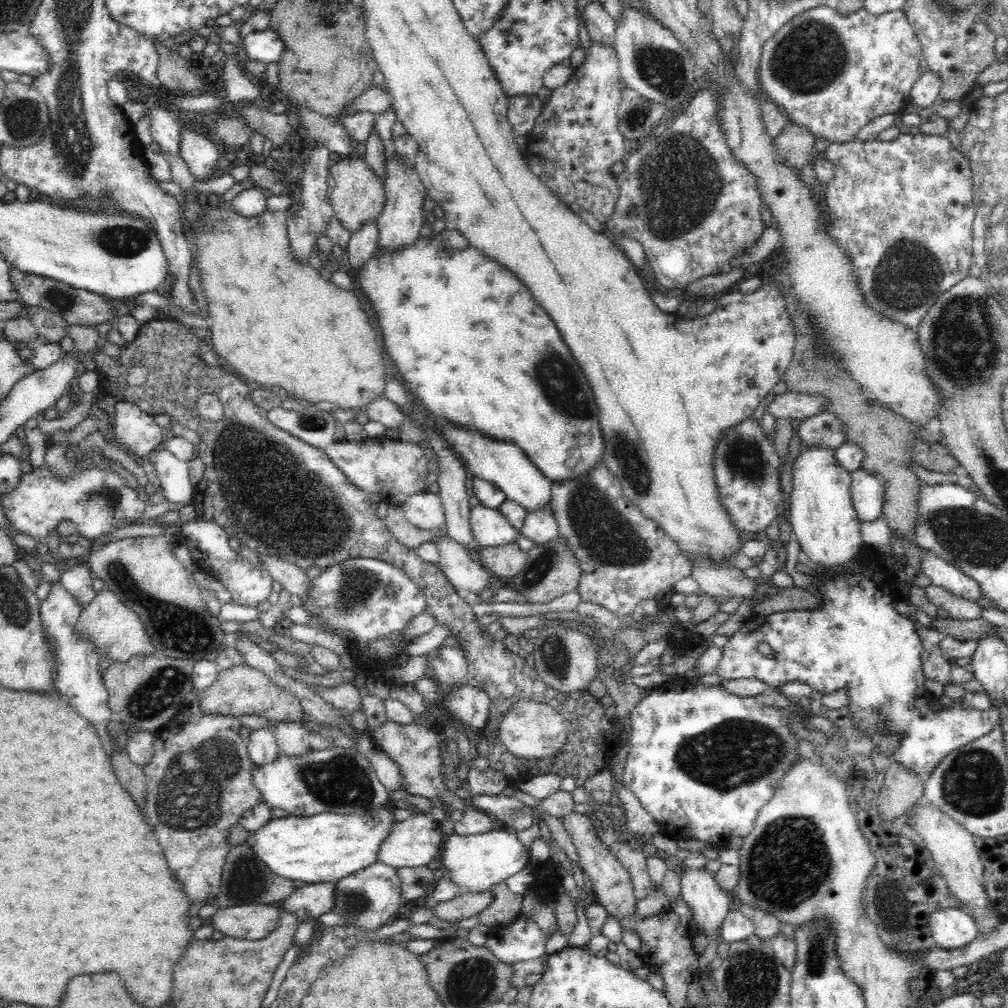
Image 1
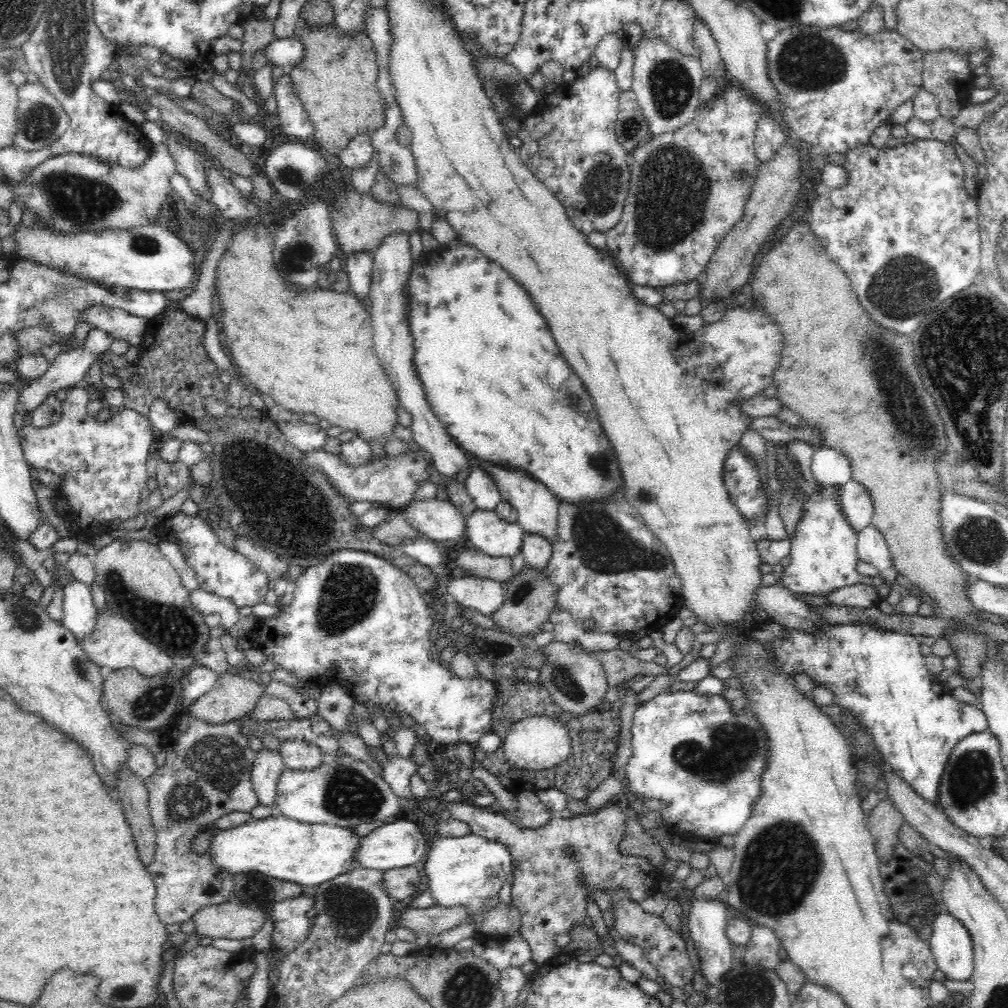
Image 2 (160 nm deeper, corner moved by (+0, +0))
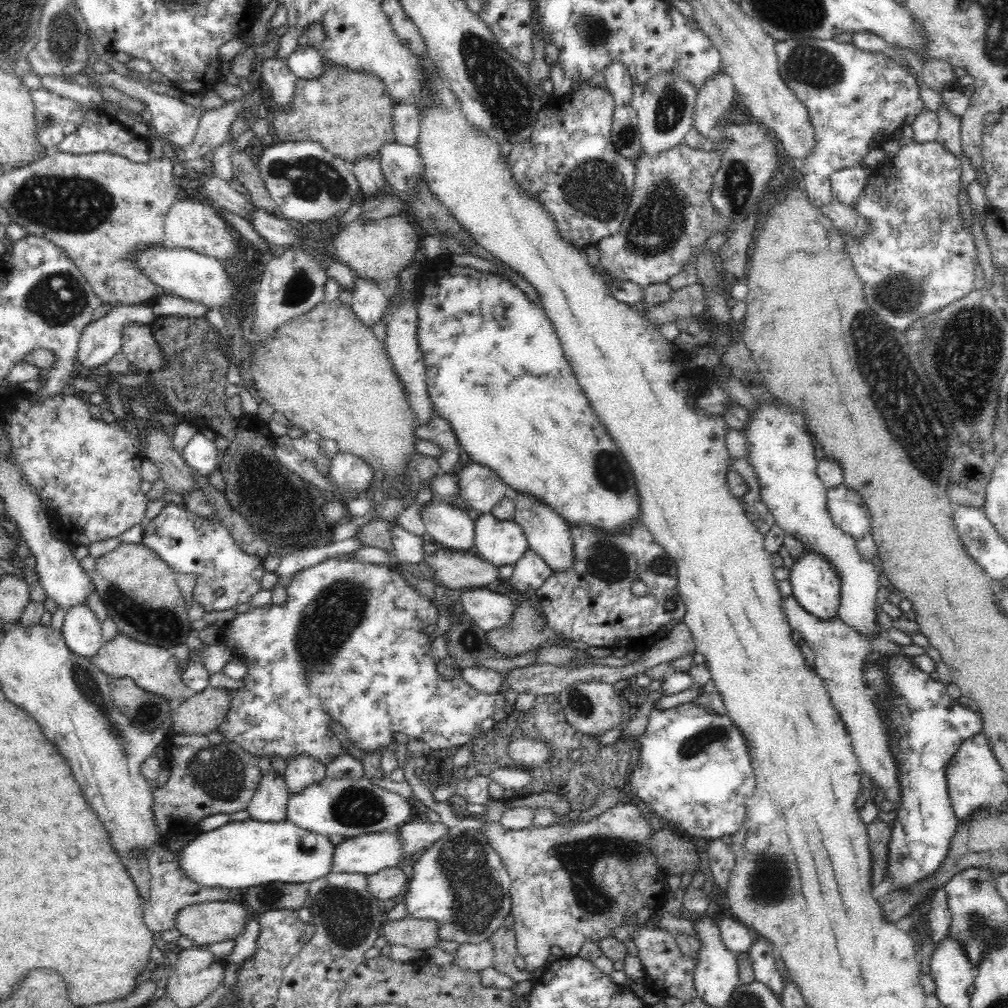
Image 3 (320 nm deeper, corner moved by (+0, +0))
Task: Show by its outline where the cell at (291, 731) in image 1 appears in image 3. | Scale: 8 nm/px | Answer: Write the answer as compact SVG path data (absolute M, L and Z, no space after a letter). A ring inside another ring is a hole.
M308 755L292 757L287 762L287 769L283 775L290 795L298 794L313 784L321 783L326 777L326 767Z

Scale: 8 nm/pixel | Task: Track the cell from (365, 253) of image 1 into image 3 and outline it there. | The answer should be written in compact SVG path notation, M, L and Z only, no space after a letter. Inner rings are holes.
M355 278L351 308L364 327L370 329L383 320L389 304L385 288L372 281Z

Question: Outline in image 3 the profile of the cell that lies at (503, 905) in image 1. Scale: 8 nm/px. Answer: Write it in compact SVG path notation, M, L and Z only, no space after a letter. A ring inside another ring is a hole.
M508 927L499 928L490 938L495 950L494 960L491 967L501 975L508 976L516 984L525 980L533 979L533 974L518 969L514 965L514 958L519 955L517 952L515 933L508 931Z

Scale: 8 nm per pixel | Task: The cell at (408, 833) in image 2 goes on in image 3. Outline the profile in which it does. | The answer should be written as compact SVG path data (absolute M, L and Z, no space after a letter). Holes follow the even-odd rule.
M394 828L341 841L332 848L333 871L368 876L398 867L404 853L396 836Z

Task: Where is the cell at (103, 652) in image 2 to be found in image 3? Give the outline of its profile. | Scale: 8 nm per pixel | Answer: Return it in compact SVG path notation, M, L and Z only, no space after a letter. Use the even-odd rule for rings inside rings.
M118 633L112 642L105 642L98 653L90 659L106 676L114 679L128 677L143 691L148 691L162 699L166 699L171 710L178 708L190 696L187 686L180 681L178 675L177 659L173 651L150 644L138 643L130 637Z

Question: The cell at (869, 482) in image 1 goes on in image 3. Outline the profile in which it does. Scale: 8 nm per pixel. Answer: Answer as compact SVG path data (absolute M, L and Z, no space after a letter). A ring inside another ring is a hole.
M842 484L827 490L827 509L834 524L859 541L869 532L871 522L868 507L856 491Z

